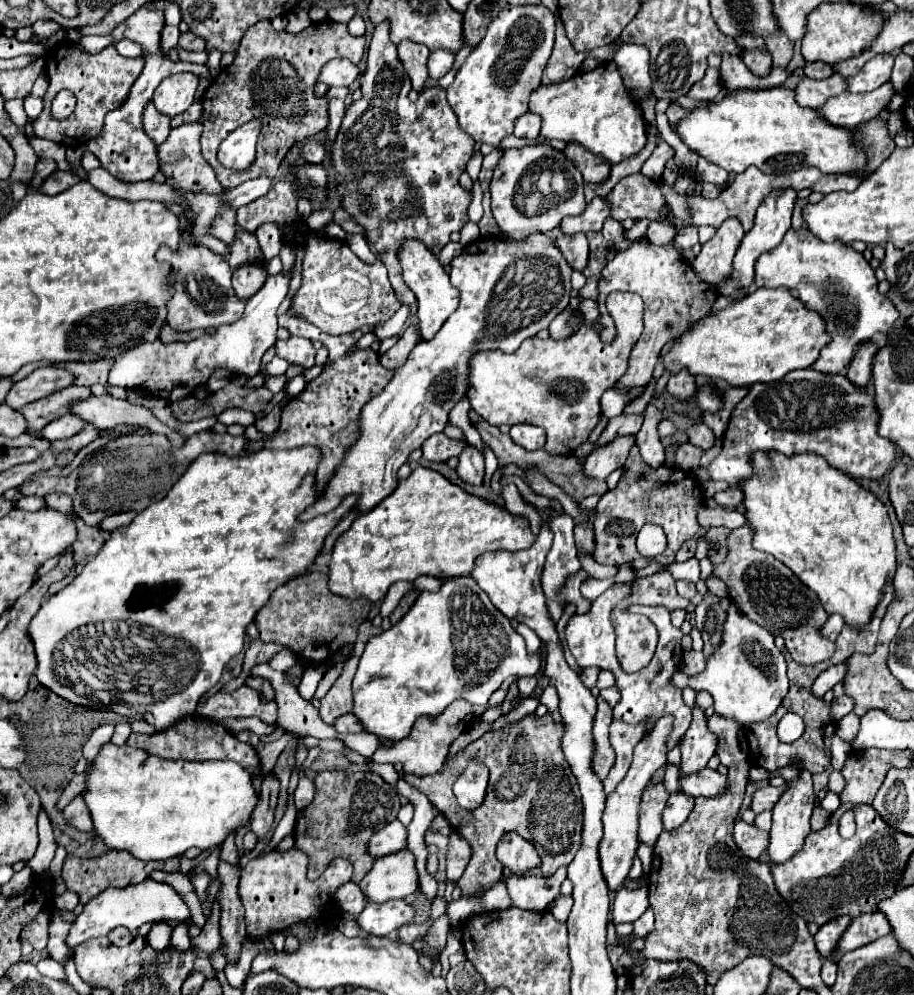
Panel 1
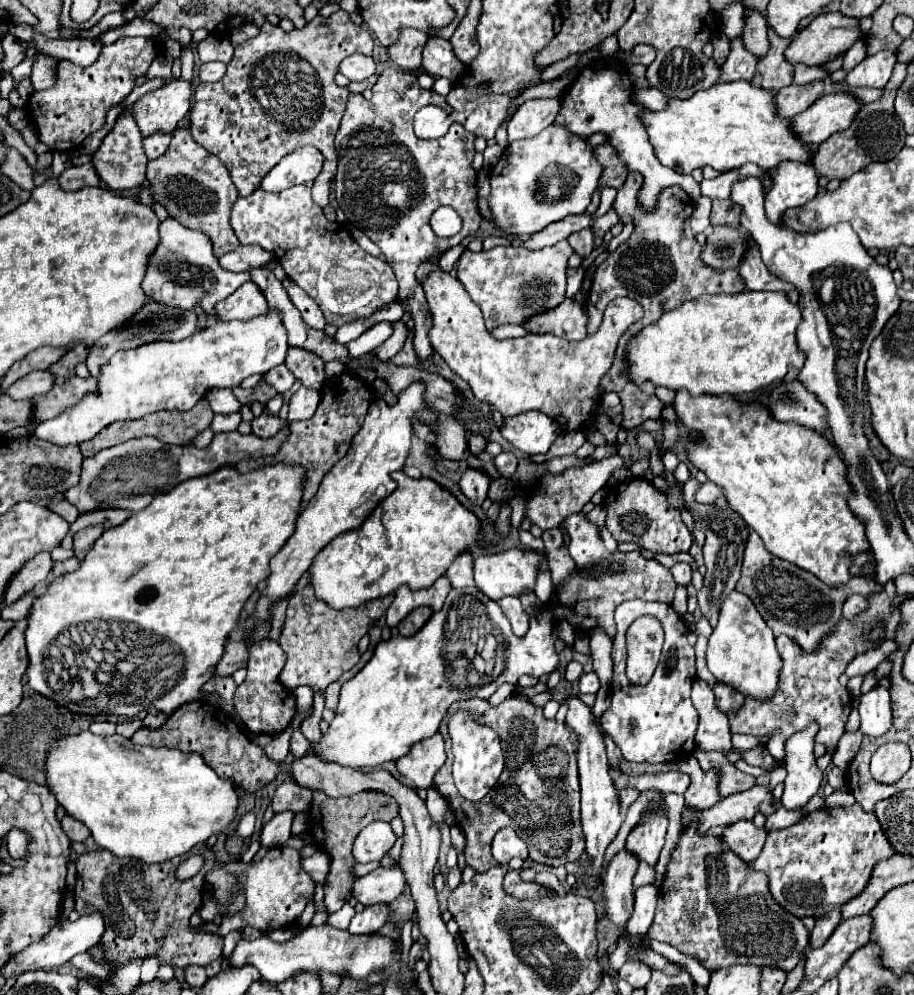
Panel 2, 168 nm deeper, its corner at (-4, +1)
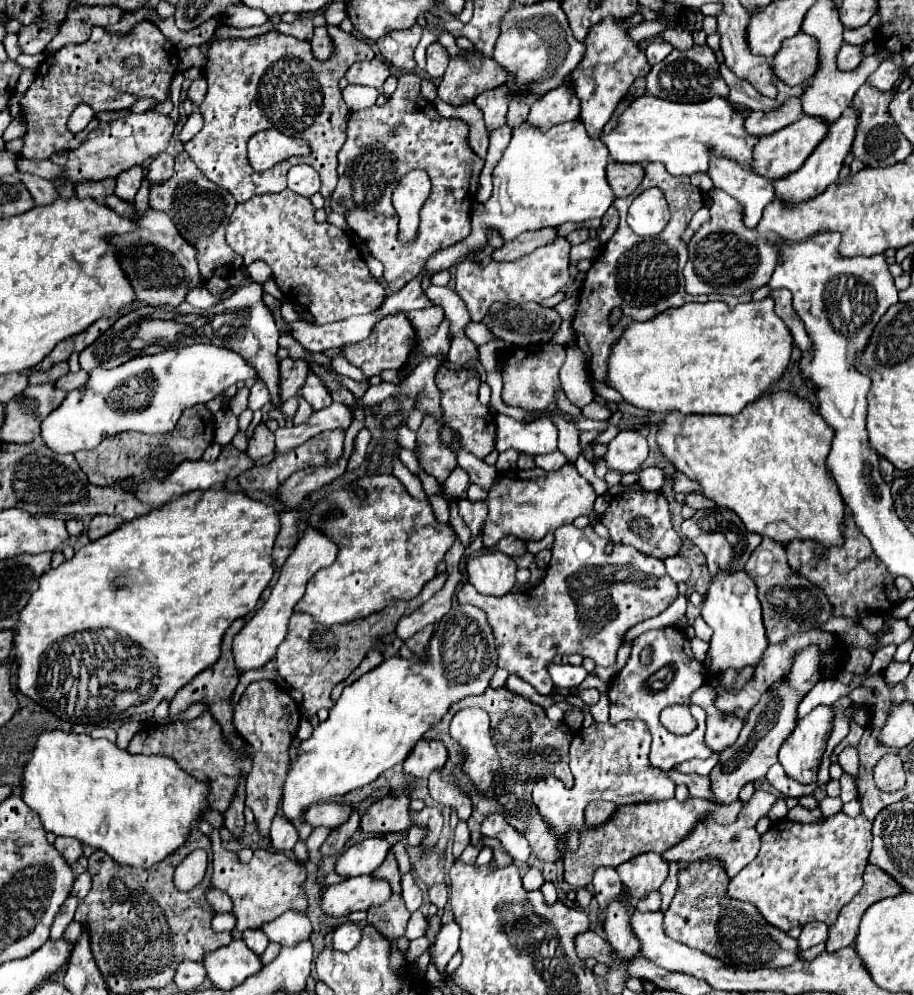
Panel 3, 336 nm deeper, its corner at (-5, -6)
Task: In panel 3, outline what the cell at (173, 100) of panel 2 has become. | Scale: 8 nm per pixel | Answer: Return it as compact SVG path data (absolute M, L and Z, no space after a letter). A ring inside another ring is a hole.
M155 111L127 113L125 117L119 117L111 123L99 123L85 137L85 141L69 153L63 173L57 175L55 179L83 183L83 181L103 181L107 177L117 177L119 173L131 169L133 165L143 165L147 159L163 153L169 145L169 139L173 137L173 131L175 125L169 121L169 117L159 115Z

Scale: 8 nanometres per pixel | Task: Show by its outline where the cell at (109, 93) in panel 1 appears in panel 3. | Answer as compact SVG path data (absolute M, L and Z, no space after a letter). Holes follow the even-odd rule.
M139 23L127 37L111 35L103 27L95 27L89 41L83 45L61 47L41 63L35 81L21 97L21 111L27 123L27 133L23 135L23 149L19 151L19 157L49 159L57 151L71 151L79 147L83 135L99 125L99 119L95 117L87 129L77 135L67 129L67 119L79 103L87 103L95 113L127 109L143 97L151 97L163 103L169 95L171 79L179 69L177 51L169 47L175 45L165 35L161 35L153 23ZM131 55L139 55L143 59L143 67L139 71L127 71L123 67L123 61Z

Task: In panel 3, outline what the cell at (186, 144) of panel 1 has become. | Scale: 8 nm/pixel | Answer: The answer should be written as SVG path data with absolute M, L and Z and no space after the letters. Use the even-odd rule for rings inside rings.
M185 151L175 157L173 177L167 183L151 185L149 205L155 211L167 213L171 221L175 221L179 235L197 249L197 265L203 283L207 283L211 277L229 279L243 265L241 255L231 251L225 241L225 227L237 201L225 189L215 187L215 183L211 183L209 179L203 179L203 175L199 175L199 169L191 163Z

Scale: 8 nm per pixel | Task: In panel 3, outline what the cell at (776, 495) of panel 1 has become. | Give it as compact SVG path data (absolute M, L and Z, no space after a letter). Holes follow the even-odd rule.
M771 391L755 399L739 415L683 415L669 413L659 425L657 445L661 455L685 473L691 481L697 481L701 493L713 499L717 505L735 511L745 523L747 531L755 531L763 537L771 537L787 545L793 539L811 539L817 543L817 553L823 553L831 545L843 545L843 499L831 479L825 459L831 451L833 427L827 427L823 417L811 407L811 403L791 391Z

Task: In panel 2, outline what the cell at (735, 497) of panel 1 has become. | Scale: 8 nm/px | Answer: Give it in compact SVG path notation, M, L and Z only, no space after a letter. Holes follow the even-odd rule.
M706 482L706 484L702 484L702 488L696 494L696 502L700 502L700 504L714 504L716 498L722 496L722 494L724 492L722 492L720 486L716 486L714 482Z

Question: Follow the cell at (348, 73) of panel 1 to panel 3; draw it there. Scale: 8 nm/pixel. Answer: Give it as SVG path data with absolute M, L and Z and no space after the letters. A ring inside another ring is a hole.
M371 59L371 61L359 61L359 63L351 65L345 77L349 79L349 83L381 89L383 83L385 83L385 79L389 75L391 75L391 71L389 71L389 67L387 67L385 61Z

